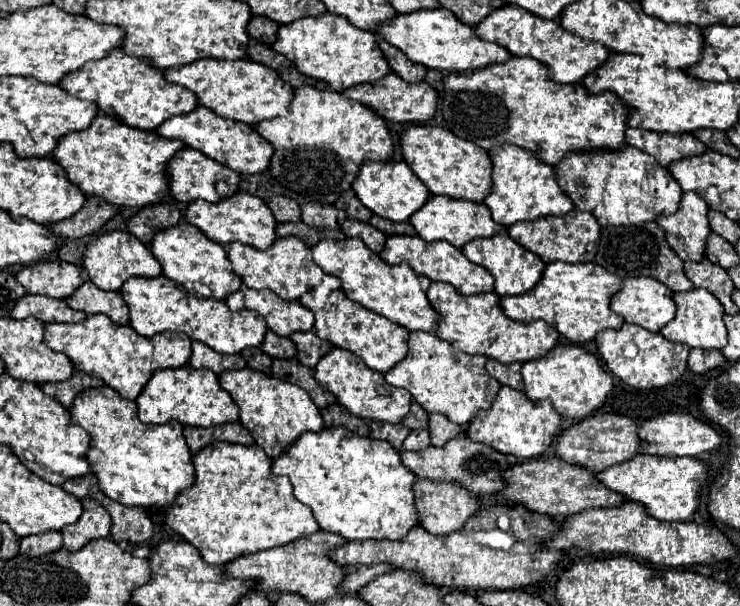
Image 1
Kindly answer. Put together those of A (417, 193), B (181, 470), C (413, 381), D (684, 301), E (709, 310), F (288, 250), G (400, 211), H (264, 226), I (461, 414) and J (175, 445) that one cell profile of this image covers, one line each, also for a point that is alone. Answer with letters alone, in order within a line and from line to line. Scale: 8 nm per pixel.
A G
B J
C I
D E
F
H

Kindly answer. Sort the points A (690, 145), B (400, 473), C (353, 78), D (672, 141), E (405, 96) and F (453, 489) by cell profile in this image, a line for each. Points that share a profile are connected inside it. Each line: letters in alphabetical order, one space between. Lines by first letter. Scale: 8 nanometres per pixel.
A D
B
C
E
F

